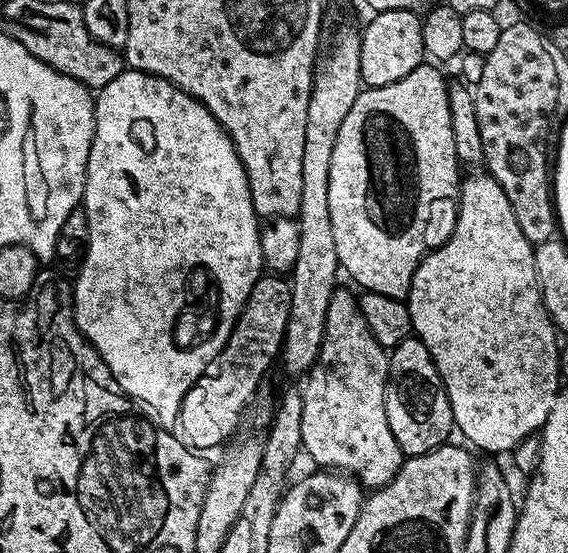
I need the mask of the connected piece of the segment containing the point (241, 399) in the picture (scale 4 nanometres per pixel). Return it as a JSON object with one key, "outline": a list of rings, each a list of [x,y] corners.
{"outline":[[[262,275],[254,283],[246,303],[236,320],[236,326],[232,328],[232,334],[222,351],[206,367],[206,371],[186,391],[186,395],[180,404],[180,415],[178,418],[178,436],[186,448],[197,451],[208,451],[204,449],[219,450],[235,433],[237,425],[240,424],[244,410],[252,404],[256,390],[261,388],[264,376],[268,368],[280,356],[280,350],[284,348],[284,336],[286,335],[286,323],[290,319],[290,295],[292,294],[291,284],[280,277],[268,277]]]}

